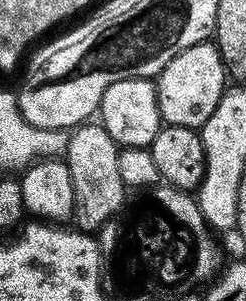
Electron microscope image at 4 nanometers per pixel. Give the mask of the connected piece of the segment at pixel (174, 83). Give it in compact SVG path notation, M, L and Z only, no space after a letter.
M206 40L179 52L179 56L175 56L175 60L171 60L171 64L167 64L167 68L157 75L155 85L162 123L197 130L211 120L227 89L227 71L220 48Z

